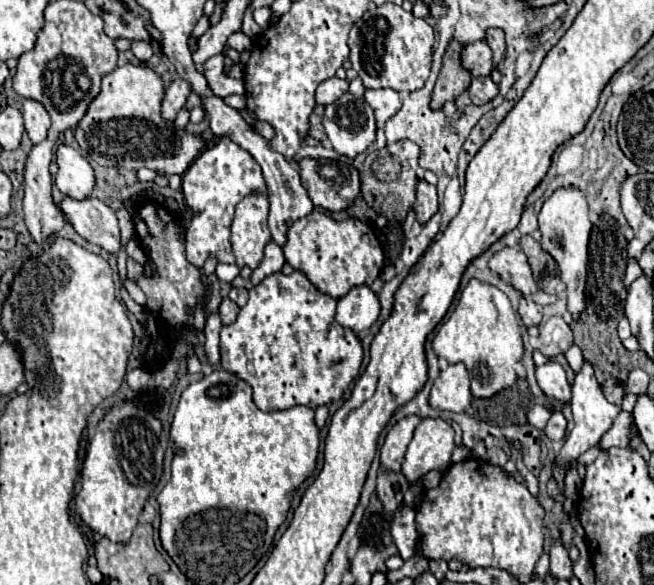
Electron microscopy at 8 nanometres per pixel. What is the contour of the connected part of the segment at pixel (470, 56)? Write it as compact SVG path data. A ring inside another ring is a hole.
M474 41L474 43L464 45L464 49L462 49L462 67L466 71L470 71L472 77L490 75L490 71L494 69L490 47L484 41Z

